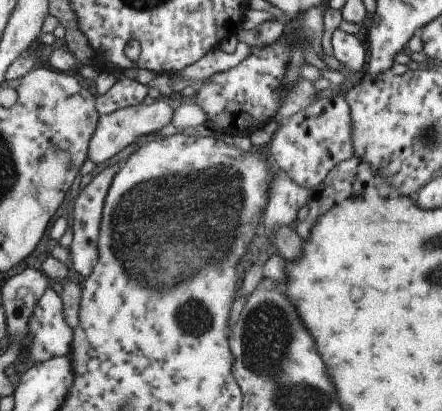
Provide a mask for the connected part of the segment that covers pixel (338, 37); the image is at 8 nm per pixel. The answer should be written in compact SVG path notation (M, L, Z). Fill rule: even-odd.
M339 27L331 34L333 58L341 64L344 72L357 71L365 64L365 50L355 35L345 33Z

